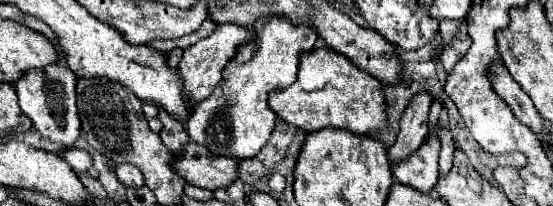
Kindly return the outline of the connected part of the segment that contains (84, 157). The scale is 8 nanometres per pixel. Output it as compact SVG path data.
M71 148L71 150L63 150L63 158L67 160L67 164L75 170L75 172L85 172L89 170L89 166L93 164L93 158L87 150L83 148Z

